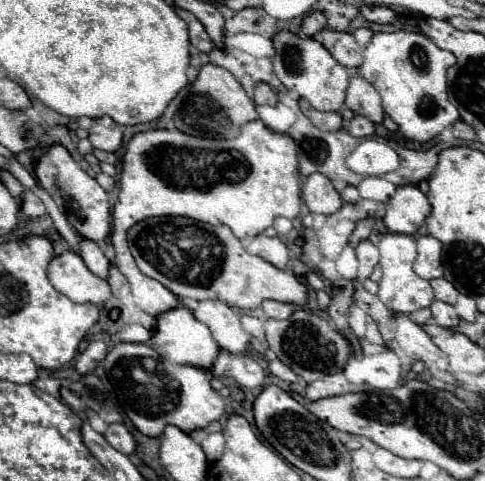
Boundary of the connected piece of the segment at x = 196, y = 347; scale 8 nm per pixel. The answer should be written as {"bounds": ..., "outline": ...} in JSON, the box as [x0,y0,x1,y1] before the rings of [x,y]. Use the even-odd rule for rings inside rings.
{"bounds":[153,306,219,370],"outline":[[[185,306],[171,308],[171,312],[163,312],[163,316],[157,316],[157,324],[153,330],[153,344],[171,362],[191,364],[197,368],[207,368],[207,370],[211,368],[215,356],[219,354],[219,346],[211,338],[209,328],[205,324],[201,324],[199,320],[195,320],[193,312]]]}

